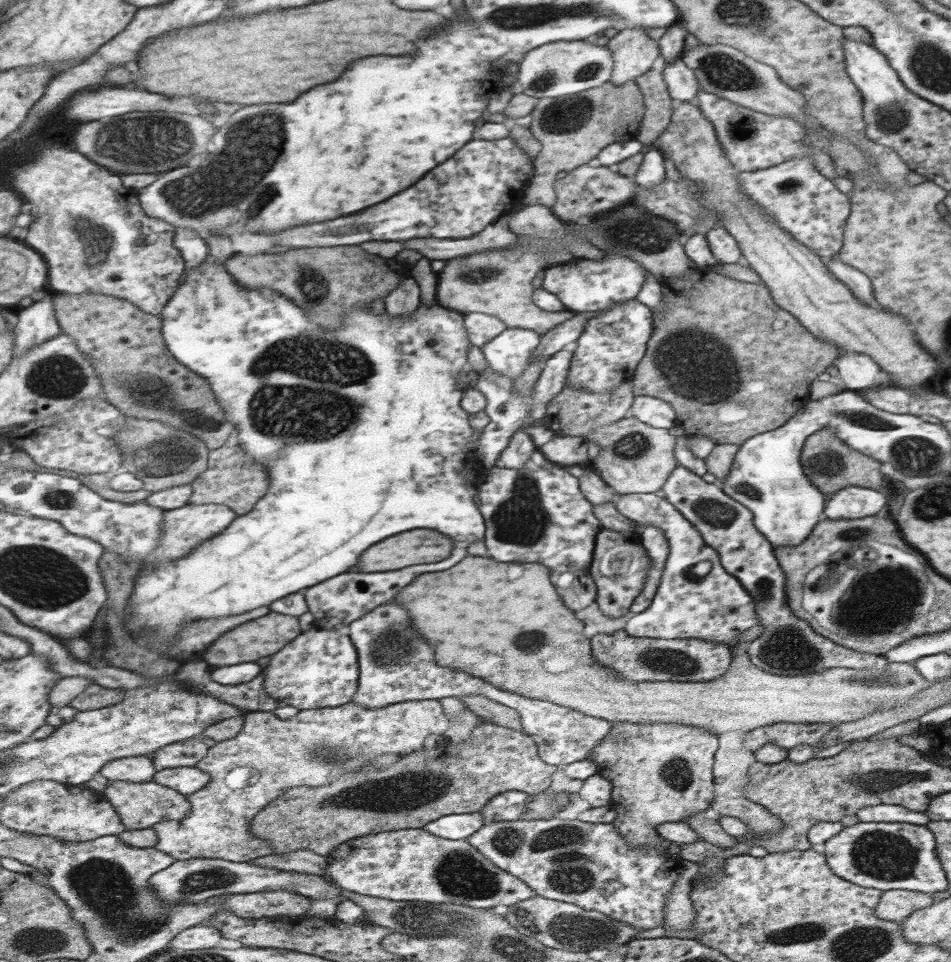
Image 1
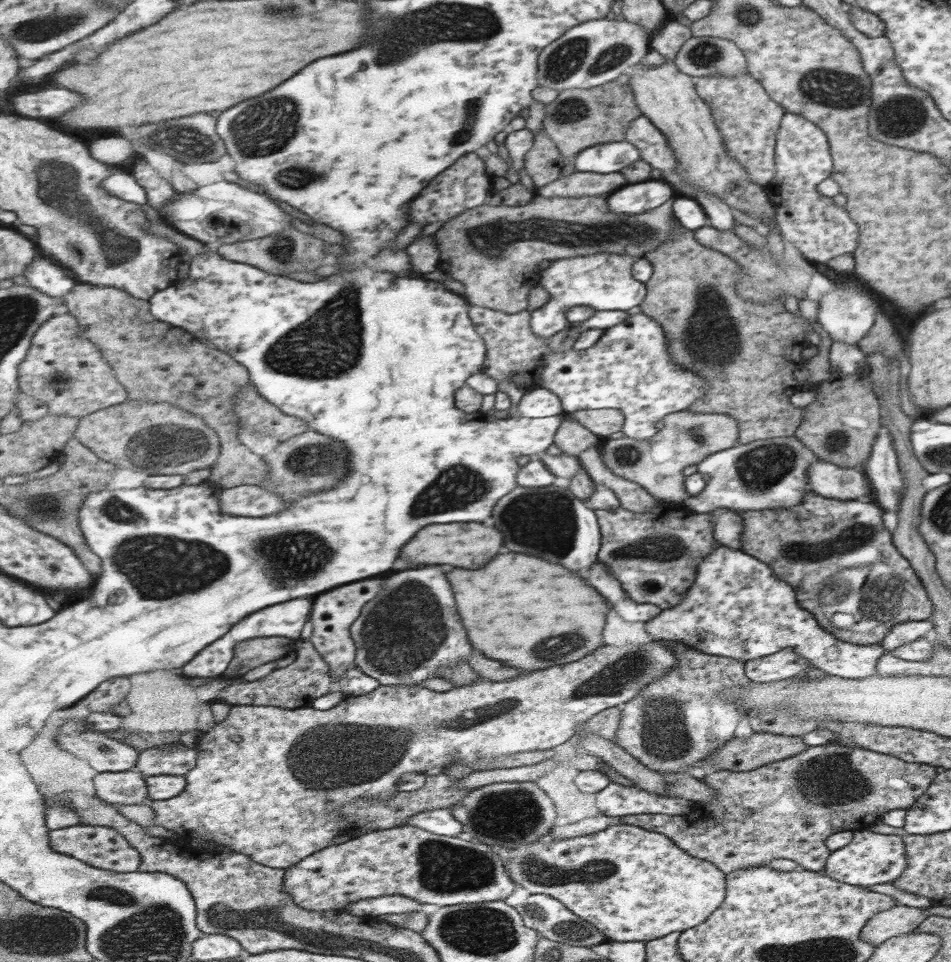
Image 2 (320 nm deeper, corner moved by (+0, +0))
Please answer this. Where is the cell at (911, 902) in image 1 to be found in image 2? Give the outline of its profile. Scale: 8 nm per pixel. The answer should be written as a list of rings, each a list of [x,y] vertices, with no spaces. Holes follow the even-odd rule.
[[[900,904],[874,914],[861,930],[863,942],[869,942],[872,946],[879,946],[888,938],[907,934],[927,916],[923,909],[909,907]]]

